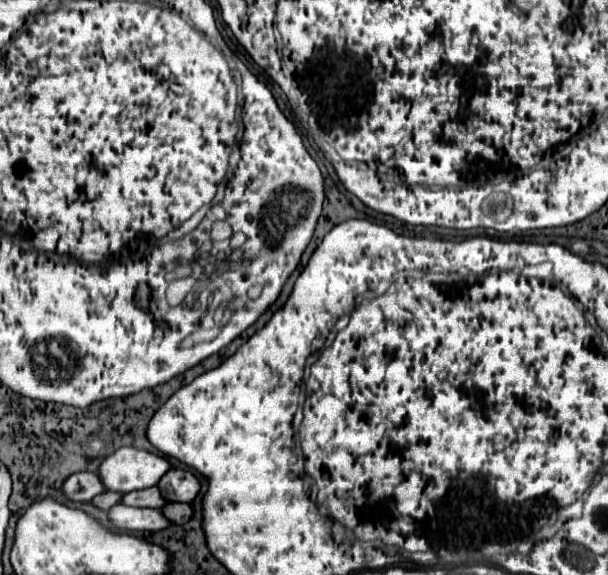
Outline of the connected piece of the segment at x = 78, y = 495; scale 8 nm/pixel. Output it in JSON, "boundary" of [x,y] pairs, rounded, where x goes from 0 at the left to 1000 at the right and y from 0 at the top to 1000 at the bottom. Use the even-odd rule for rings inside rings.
{"boundary":[[[127,821],[104,838],[104,859],[117,873],[146,873],[156,859],[166,859],[166,856],[169,856],[169,845],[156,821],[153,824]]]}

